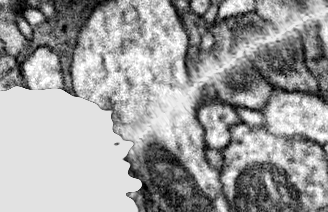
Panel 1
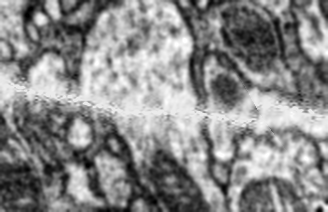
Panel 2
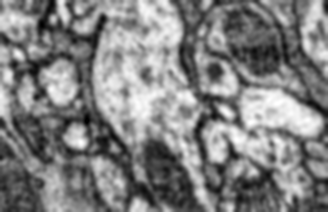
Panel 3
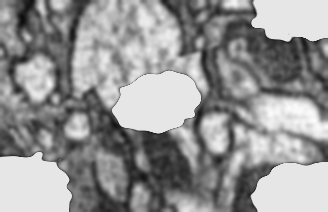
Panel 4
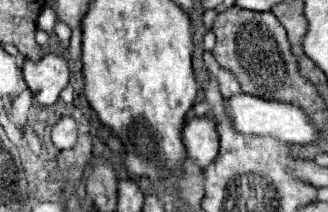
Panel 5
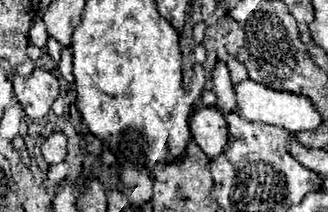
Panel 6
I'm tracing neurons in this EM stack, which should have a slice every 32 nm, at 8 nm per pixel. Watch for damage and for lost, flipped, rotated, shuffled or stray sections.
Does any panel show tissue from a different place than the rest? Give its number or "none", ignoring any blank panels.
none

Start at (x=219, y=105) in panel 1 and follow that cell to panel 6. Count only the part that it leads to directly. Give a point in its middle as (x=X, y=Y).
(x=208, y=128)

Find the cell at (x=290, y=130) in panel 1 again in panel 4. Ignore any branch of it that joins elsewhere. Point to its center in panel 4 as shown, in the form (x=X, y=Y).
(x=299, y=115)

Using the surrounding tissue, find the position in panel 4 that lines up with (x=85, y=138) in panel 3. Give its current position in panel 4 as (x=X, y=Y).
(x=86, y=127)

